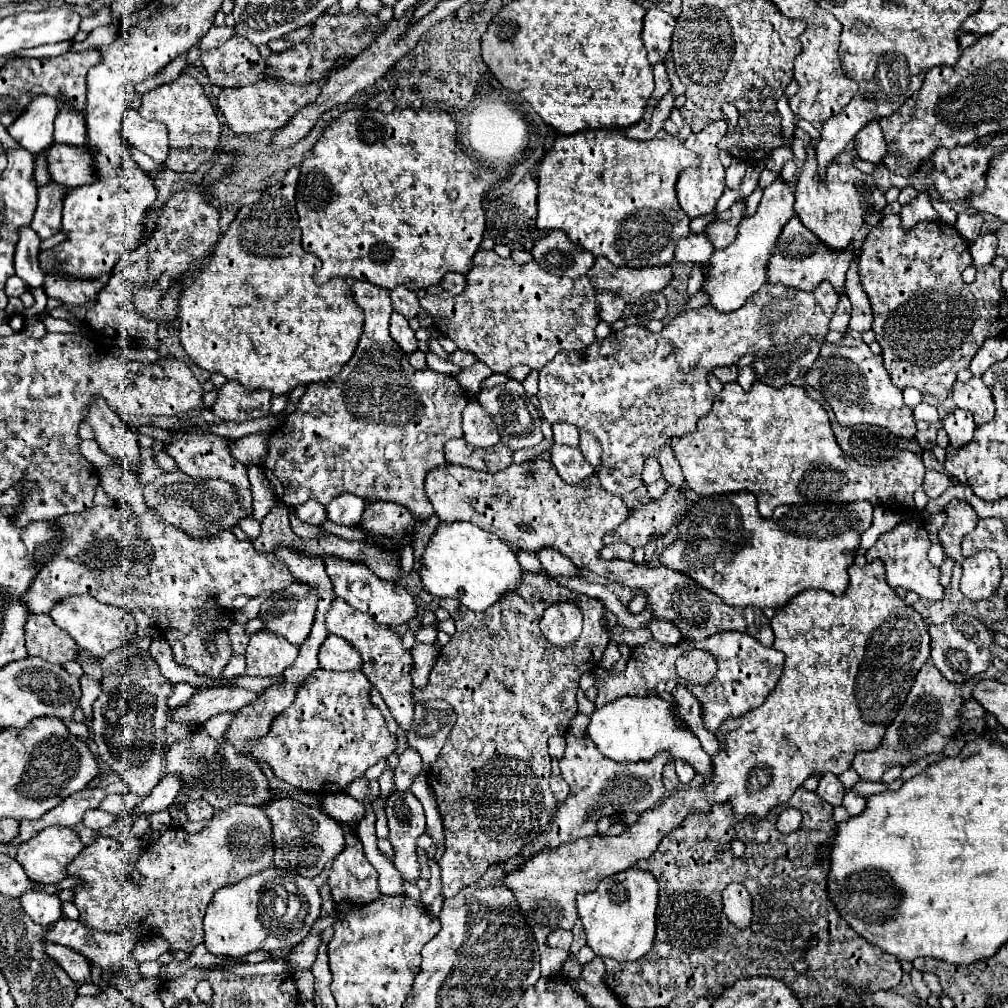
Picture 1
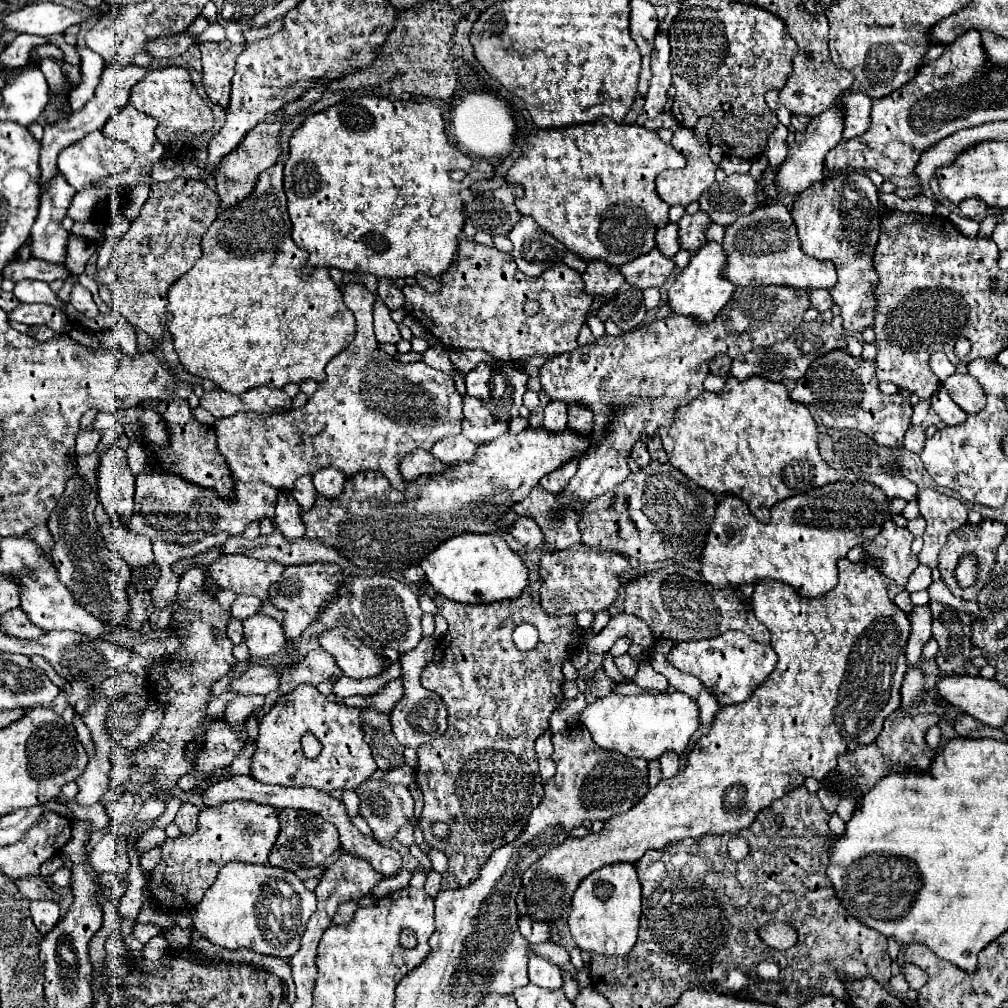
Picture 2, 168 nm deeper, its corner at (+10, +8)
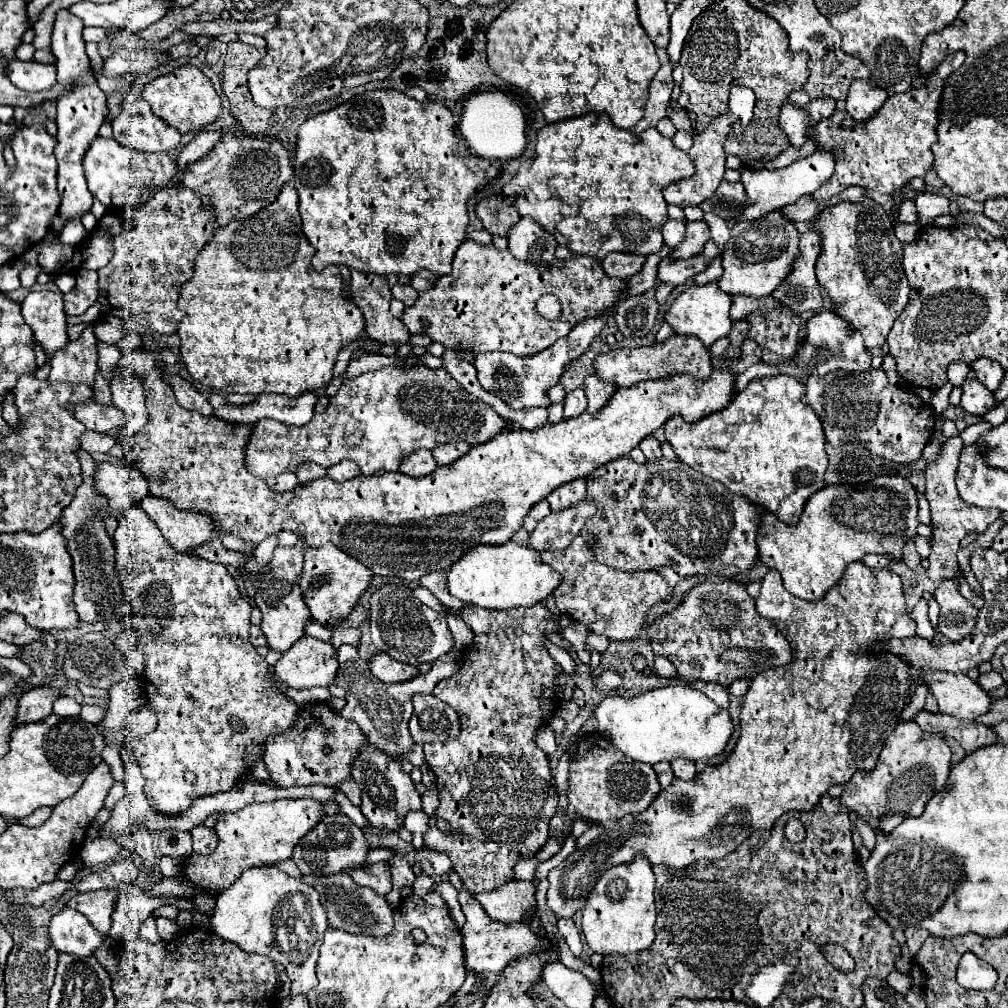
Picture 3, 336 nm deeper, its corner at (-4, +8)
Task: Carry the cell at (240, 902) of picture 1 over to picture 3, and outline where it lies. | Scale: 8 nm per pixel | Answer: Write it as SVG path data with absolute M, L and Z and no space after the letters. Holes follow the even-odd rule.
M254 866L244 870L230 888L218 894L210 918L210 930L222 940L238 944L244 952L264 954L272 962L284 964L292 980L292 996L306 996L316 986L314 968L326 928L326 908L318 892L276 866Z

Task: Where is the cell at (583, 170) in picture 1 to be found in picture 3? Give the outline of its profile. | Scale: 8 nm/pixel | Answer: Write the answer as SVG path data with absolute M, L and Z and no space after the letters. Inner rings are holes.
M592 112L538 130L536 158L530 168L520 170L504 186L504 194L514 200L520 216L536 220L542 228L554 234L558 244L568 246L574 254L592 256L596 260L602 260L608 252L650 256L664 246L660 230L668 220L668 204L662 196L662 188L670 182L692 176L694 170L690 156L676 148L674 142L662 136L656 128L648 128L640 136L634 136L630 130L616 128L610 116Z

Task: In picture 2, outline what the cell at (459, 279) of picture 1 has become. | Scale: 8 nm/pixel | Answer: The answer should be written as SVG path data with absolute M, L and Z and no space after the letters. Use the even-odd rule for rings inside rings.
M416 274L414 278L416 278L416 282L418 282L424 290L428 290L428 292L440 292L440 282L438 282L436 278L430 278L430 276L426 276L426 274Z

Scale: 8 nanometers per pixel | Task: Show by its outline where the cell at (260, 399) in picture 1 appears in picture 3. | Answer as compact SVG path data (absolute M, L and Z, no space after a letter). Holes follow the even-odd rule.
M306 392L296 398L284 394L262 394L250 404L224 404L214 410L214 416L234 424L254 424L260 418L272 418L292 426L304 426L314 416L316 394Z

